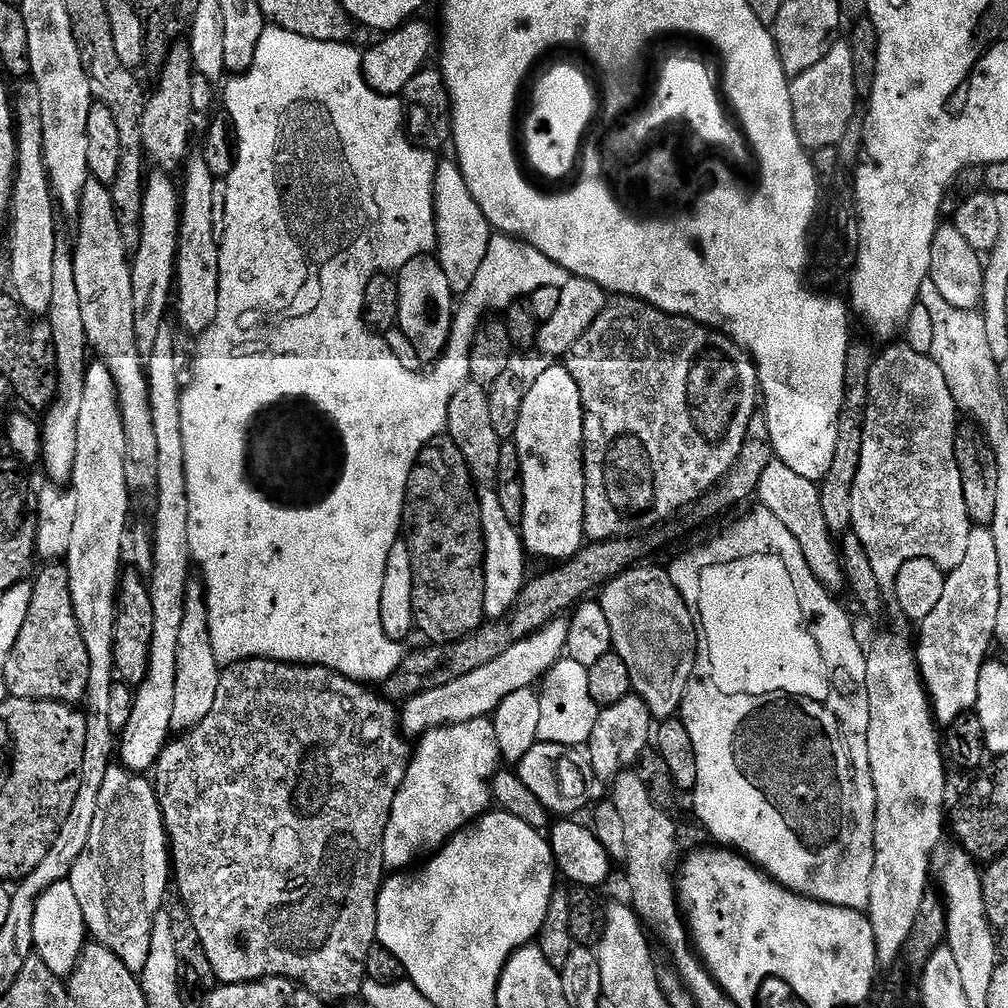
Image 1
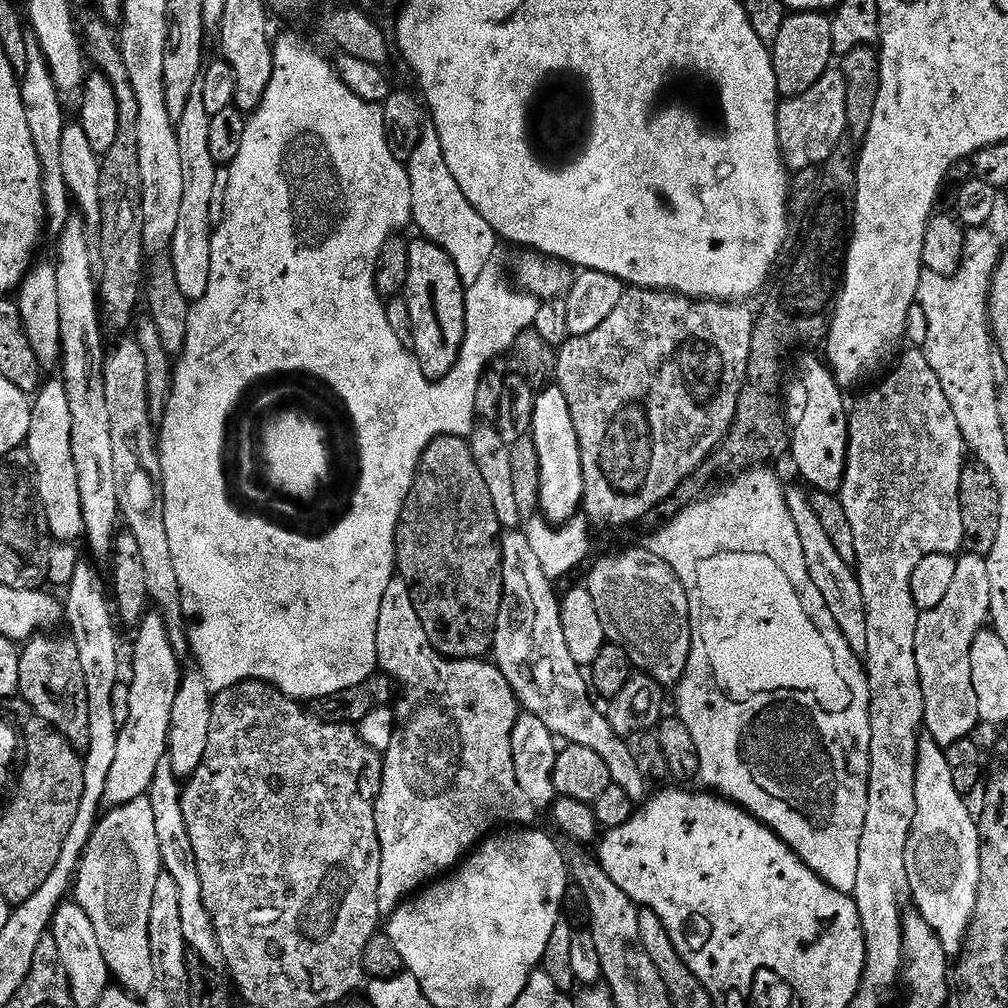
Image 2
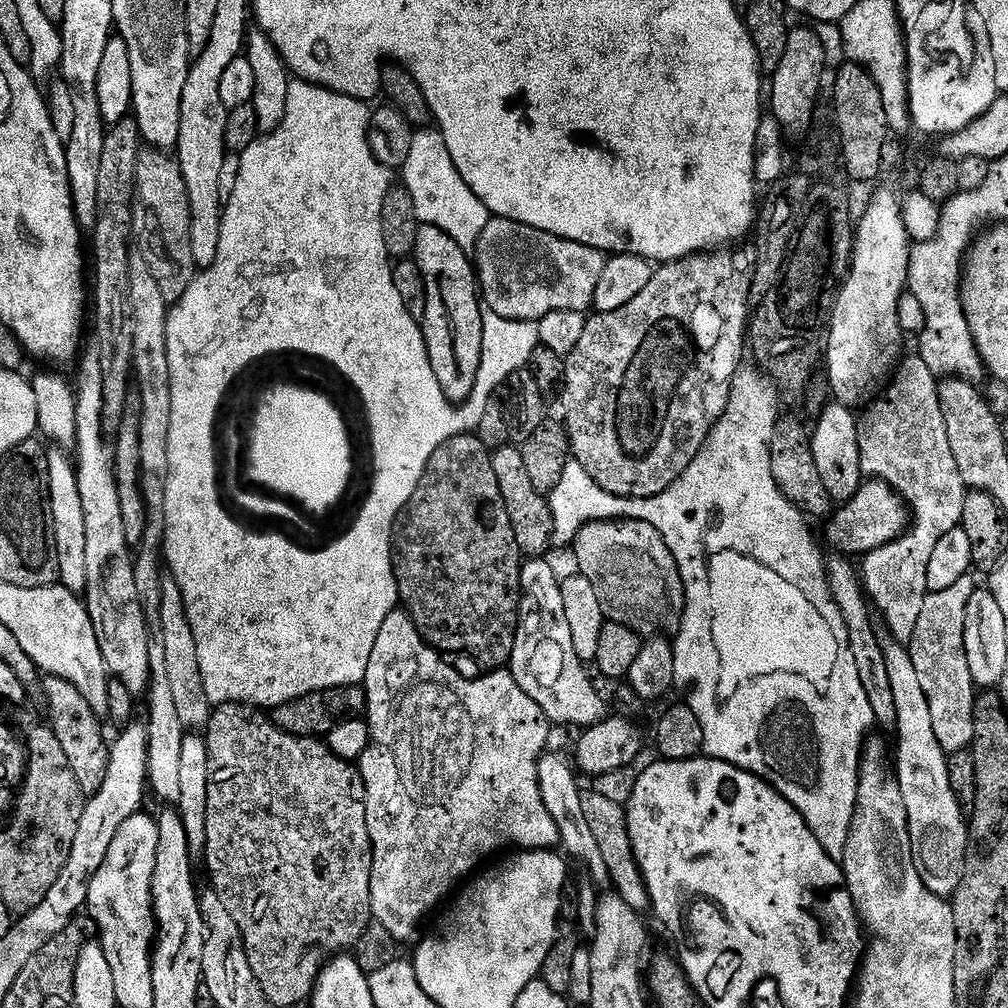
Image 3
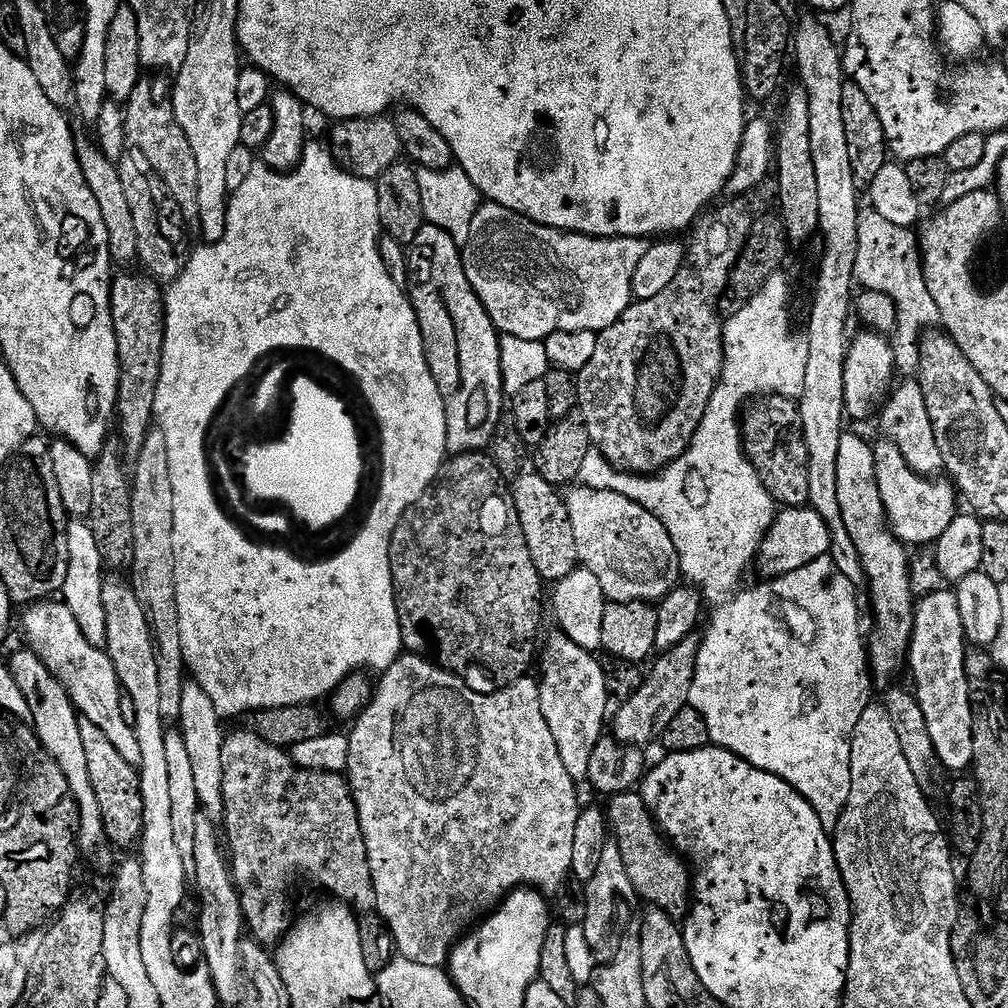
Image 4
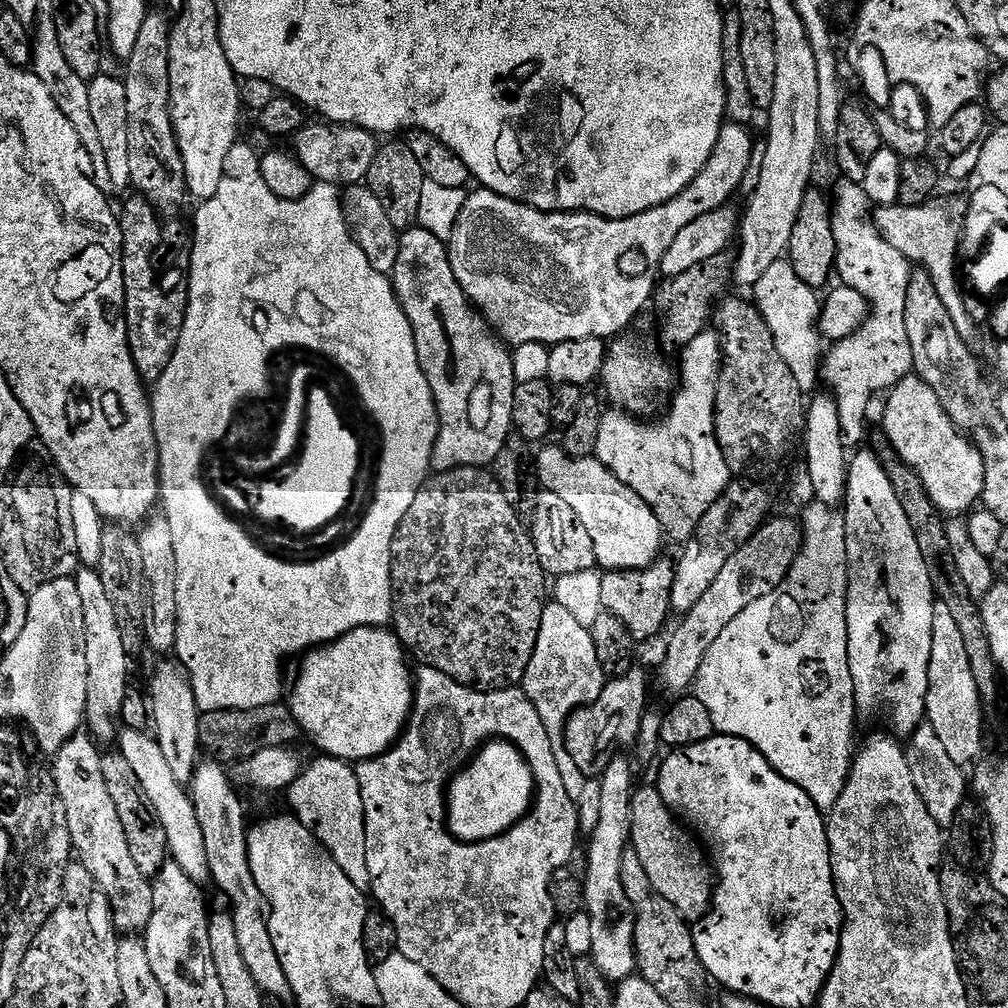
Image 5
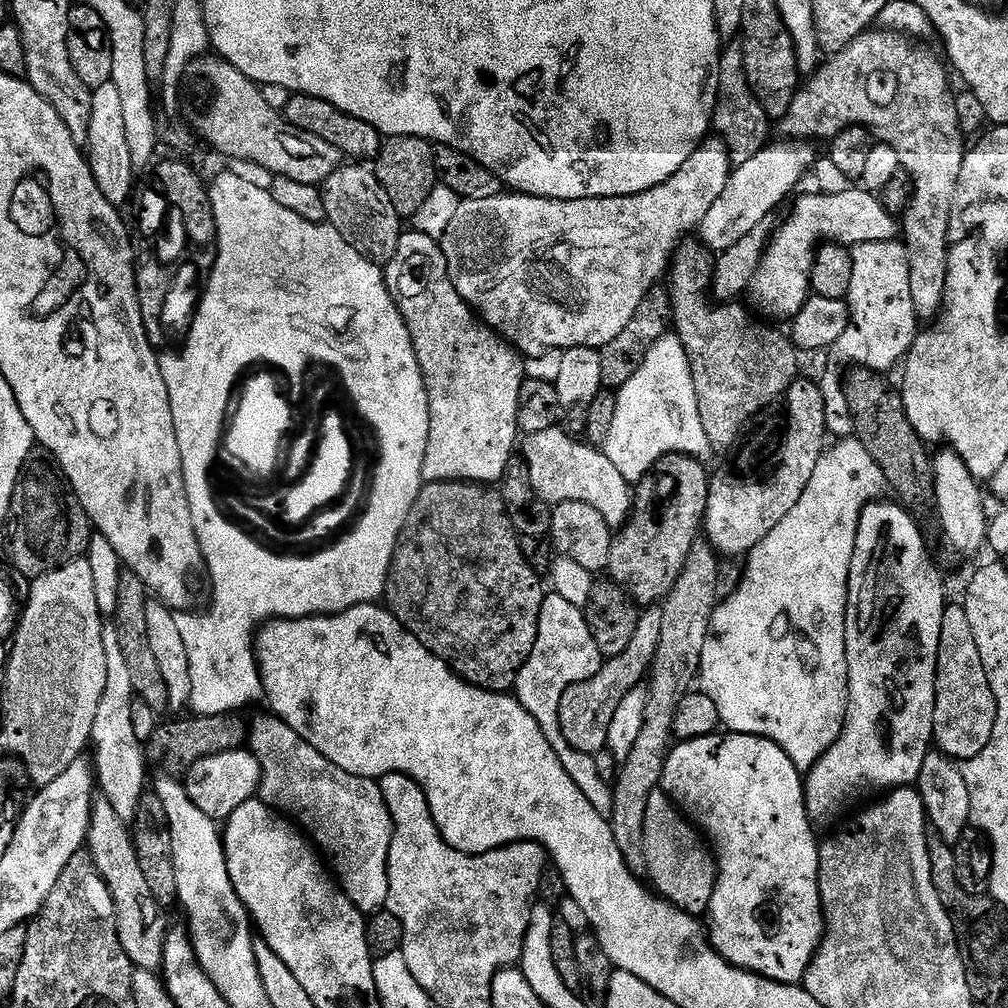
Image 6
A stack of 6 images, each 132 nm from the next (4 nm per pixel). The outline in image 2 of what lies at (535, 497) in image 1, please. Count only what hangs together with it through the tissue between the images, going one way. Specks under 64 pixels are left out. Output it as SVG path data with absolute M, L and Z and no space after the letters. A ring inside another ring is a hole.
M545 387L537 395L530 435L538 450L538 466L542 470L539 511L552 522L570 520L581 511L584 503L584 475L574 418L570 418L570 406L560 387Z

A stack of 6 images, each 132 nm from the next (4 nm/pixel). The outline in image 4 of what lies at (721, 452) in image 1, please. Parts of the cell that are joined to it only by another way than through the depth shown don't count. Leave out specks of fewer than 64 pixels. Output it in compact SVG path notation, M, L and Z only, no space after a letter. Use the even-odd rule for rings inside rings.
M732 198L727 202L729 204L724 204L721 208L716 208L717 206L709 207L701 215L698 226L691 229L692 245L690 243L687 245L686 263L683 268L678 270L674 282L670 282L670 286L666 286L666 290L662 290L662 294L658 294L654 298L633 302L605 332L599 333L590 362L586 362L584 369L575 377L578 416L590 434L592 448L597 452L601 452L611 462L612 467L619 471L631 472L633 474L656 474L659 473L660 469L677 460L690 446L690 442L702 422L702 414L706 414L706 406L712 400L716 384L720 381L720 374L724 365L724 325L722 316L716 313L716 303L720 300L723 288L725 291L725 288L729 285L732 278L732 270L740 261L740 255L748 244L748 237L752 234L752 221L754 219L754 212L748 209L747 203L749 201L747 199Z

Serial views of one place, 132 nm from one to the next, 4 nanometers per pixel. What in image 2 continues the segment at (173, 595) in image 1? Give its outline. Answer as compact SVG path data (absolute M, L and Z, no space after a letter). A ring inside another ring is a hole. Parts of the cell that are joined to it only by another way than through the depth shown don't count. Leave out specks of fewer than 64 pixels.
M159 611L144 613L136 632L136 645L132 648L132 680L130 679L130 718L120 725L118 751L110 765L110 779L106 782L104 804L115 806L134 802L145 795L154 782L154 770L168 755L170 714L174 710L174 698L178 698L182 671L181 657L170 644L170 634Z

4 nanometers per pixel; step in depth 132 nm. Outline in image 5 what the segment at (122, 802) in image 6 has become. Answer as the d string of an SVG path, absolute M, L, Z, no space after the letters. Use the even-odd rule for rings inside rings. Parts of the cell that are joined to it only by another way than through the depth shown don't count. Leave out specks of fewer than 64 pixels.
M81 567L75 577L78 586L78 595L82 598L82 618L84 619L84 629L86 630L86 670L88 671L88 710L86 713L87 727L92 727L91 735L97 741L115 741L118 736L118 724L114 718L119 717L123 710L123 700L130 689L128 683L128 663L130 657L126 646L122 646L122 630L118 630L118 617L114 615L114 609L106 595L106 586L102 586L102 578L96 568Z

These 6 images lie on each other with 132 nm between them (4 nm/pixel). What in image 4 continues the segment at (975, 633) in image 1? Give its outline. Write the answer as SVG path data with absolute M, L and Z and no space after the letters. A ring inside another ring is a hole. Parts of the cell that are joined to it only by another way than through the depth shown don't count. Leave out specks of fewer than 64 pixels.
M955 591L932 592L924 601L921 599L916 606L906 664L910 672L912 668L912 680L916 683L914 695L926 717L926 730L930 730L930 742L934 742L939 767L956 772L952 774L967 773L974 758L974 730L964 665L965 651L962 614L958 614Z

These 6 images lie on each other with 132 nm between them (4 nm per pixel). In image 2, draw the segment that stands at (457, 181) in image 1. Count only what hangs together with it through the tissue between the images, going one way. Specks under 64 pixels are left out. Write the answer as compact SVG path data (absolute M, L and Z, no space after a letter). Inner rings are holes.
M425 127L418 146L414 146L414 154L406 161L406 167L410 178L412 224L420 227L421 237L435 241L450 254L462 282L470 286L494 260L498 237L490 222L474 210L470 198L462 194L462 186L458 186L454 174L450 174L444 143L435 127Z

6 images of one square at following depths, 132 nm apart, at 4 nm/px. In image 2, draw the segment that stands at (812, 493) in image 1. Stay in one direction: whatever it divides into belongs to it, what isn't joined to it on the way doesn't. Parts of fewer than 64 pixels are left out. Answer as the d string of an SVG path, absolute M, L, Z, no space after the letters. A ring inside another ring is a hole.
M789 487L784 497L790 506L790 518L794 518L794 526L798 526L798 538L802 538L802 550L806 554L806 570L810 570L814 586L822 590L822 598L826 598L826 606L830 606L830 614L834 614L834 622L838 622L838 630L842 630L846 642L850 642L854 654L867 657L866 602L862 602L862 586L855 567L848 564L846 558L838 554L834 542L830 542L830 534L826 534L826 526L822 526L822 518L818 518L807 491Z

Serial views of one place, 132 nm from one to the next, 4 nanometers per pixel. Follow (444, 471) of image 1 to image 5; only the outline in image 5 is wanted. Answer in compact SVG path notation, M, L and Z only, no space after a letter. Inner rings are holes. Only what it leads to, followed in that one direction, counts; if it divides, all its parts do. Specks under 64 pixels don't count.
M487 467L451 468L449 472L436 472L420 487L410 510L406 510L406 518L402 518L392 543L392 619L390 621L395 639L400 641L403 651L417 665L438 670L446 674L446 678L454 678L454 682L472 688L475 692L497 692L523 685L524 675L530 666L530 658L534 658L534 646L538 642L538 630L542 626L544 605L550 596L550 580L538 562L532 533L526 527L525 521L523 524L520 520L524 521L521 513L517 511L516 505L506 498L502 486Z

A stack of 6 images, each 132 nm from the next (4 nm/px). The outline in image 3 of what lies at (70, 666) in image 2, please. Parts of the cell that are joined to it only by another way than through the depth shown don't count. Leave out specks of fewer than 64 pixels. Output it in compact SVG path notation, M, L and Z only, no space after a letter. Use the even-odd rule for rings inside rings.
M45 675L43 680L44 692L48 695L48 714L52 718L50 726L58 742L62 742L62 750L70 761L70 770L74 770L74 778L78 778L78 786L82 786L85 797L93 796L108 776L112 757L109 737L104 737L104 728L100 725L102 718L70 682L50 675Z

